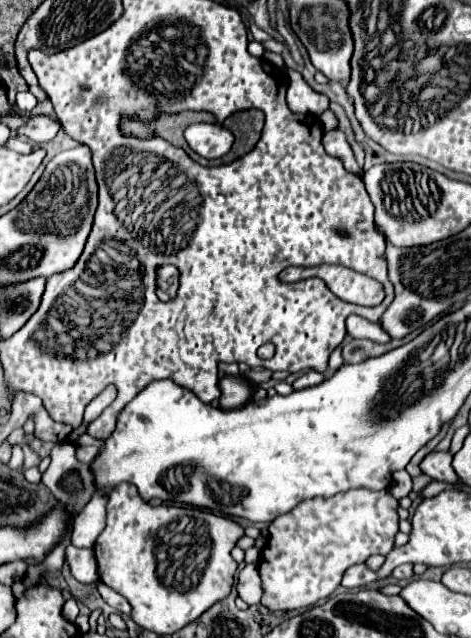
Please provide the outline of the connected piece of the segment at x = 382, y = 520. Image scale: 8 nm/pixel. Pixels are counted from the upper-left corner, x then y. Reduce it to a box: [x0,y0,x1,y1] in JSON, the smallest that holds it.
[259,488,399,610]

